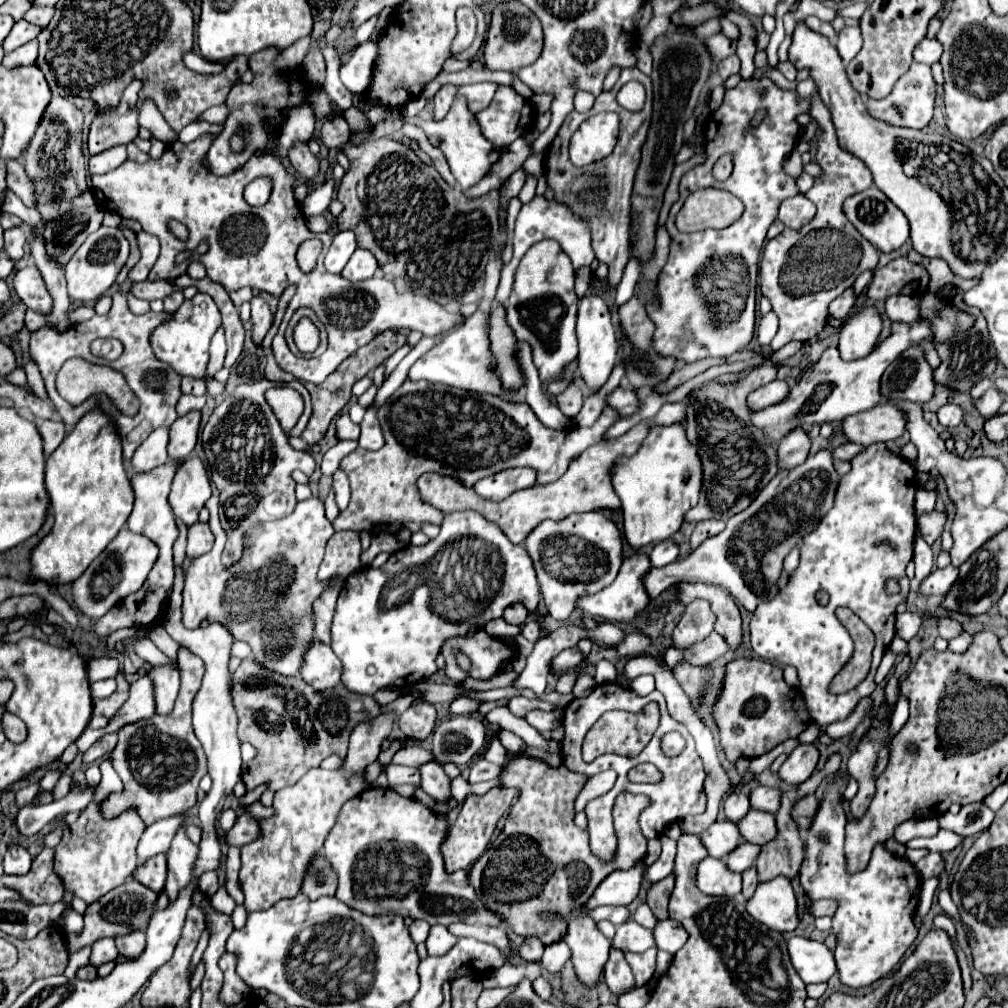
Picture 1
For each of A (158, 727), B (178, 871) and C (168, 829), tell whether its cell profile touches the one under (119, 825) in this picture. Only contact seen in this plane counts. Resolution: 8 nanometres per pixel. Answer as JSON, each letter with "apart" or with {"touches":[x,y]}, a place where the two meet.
{"A":{"touches":[139,816]},"B":"apart","C":{"touches":[136,846]}}

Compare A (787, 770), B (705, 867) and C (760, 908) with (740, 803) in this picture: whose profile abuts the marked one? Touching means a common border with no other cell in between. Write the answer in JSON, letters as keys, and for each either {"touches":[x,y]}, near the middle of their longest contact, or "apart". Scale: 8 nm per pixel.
{"A":"apart","B":"apart","C":"apart"}

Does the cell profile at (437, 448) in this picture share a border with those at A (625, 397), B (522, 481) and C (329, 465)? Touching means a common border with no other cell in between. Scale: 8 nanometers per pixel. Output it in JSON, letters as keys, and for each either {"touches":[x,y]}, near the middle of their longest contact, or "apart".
{"A":{"touches":[614,409]},"B":{"touches":[507,469]},"C":{"touches":[347,455]}}

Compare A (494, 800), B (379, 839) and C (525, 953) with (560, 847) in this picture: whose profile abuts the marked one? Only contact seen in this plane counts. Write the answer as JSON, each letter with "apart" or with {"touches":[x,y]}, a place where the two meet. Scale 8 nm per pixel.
{"A":{"touches":[516,797]},"B":{"touches":[480,900]},"C":{"touches":[538,938]}}

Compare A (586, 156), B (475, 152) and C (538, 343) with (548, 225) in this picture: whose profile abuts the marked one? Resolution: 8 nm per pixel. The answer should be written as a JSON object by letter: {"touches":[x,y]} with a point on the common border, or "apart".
{"A":"apart","B":"apart","C":{"touches":[528,250]}}

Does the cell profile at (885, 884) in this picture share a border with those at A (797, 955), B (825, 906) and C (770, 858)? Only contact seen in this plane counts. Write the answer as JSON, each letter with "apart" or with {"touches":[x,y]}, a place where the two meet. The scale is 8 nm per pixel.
{"A":{"touches":[835,961]},"B":{"touches":[828,899]},"C":{"touches":[803,856]}}

